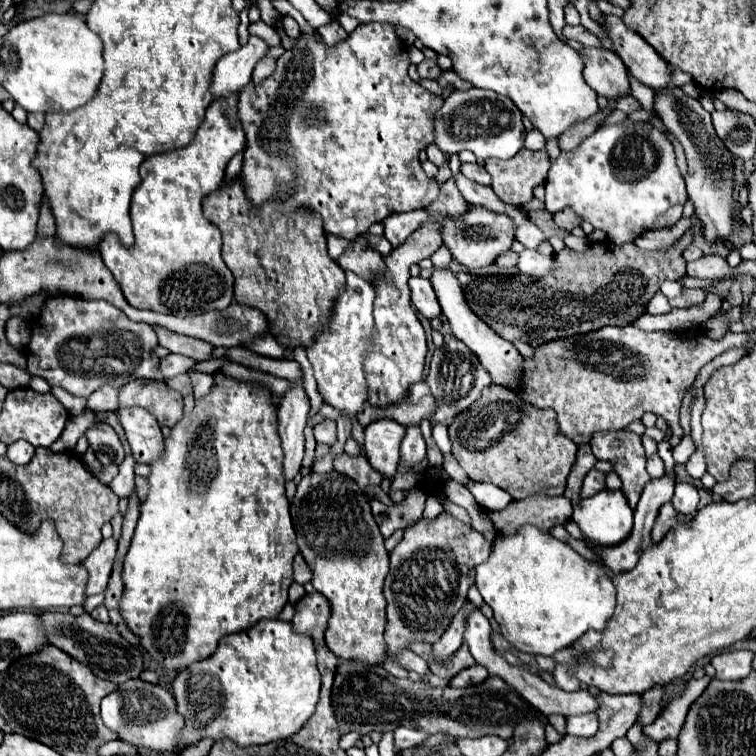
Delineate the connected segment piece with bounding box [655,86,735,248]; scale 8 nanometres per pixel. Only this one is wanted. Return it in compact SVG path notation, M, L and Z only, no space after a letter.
M669 88L663 92L655 92L655 112L659 114L661 122L667 130L671 130L677 140L685 148L687 156L687 194L689 200L695 206L695 216L699 218L703 226L703 238L705 244L711 248L717 246L719 240L725 240L733 228L735 228L735 166L733 166L733 154L725 148L723 140L717 136L709 112L705 112L699 104L699 100L685 96L681 88Z

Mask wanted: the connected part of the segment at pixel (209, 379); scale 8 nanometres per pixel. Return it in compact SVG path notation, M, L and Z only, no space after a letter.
M195 370L195 372L187 372L187 374L189 374L191 382L193 382L193 392L195 392L195 398L201 398L201 396L205 396L205 394L209 392L209 388L215 384L215 378L213 378L213 374L199 372L199 370Z

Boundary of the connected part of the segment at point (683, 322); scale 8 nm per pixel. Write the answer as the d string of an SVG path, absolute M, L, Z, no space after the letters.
M707 292L707 298L705 302L701 304L695 304L691 308L685 308L685 310L679 310L679 308L673 308L669 314L663 314L663 316L653 316L653 314L643 314L641 318L637 318L637 322L633 322L633 326L639 326L643 330L689 330L689 328L695 328L695 326L701 326L705 320L709 320L713 314L719 312L723 304L723 298L713 294L713 292Z

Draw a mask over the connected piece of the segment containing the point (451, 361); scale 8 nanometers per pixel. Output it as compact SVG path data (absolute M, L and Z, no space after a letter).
M451 334L445 336L445 344L441 348L435 348L433 360L429 366L429 374L425 380L427 380L429 388L433 390L433 396L437 398L437 414L433 414L431 424L435 424L435 422L449 424L453 420L453 416L457 416L461 410L469 408L469 404L473 404L481 396L481 390L491 384L491 376L481 366L479 358L461 340L457 340Z

